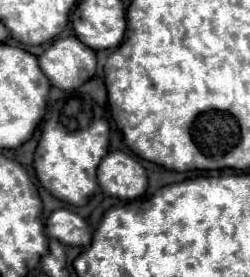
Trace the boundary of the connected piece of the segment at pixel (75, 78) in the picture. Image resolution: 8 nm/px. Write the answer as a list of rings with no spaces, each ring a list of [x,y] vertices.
[[[75,35],[55,39],[39,57],[39,67],[51,85],[73,91],[95,75],[95,51],[83,45]]]

